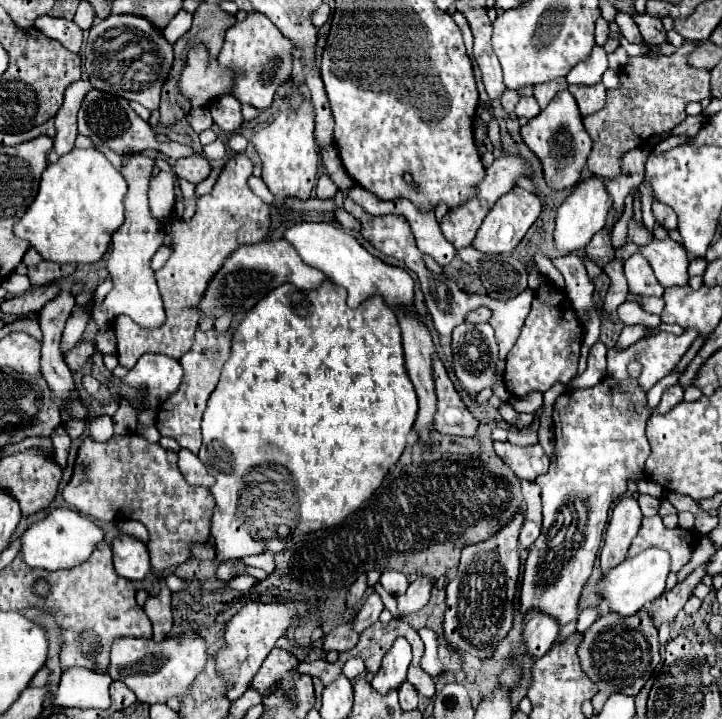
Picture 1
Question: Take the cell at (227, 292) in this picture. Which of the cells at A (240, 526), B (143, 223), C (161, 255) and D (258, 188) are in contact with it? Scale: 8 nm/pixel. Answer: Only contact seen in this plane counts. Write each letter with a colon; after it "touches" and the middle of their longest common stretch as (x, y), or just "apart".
A: touches (277, 288)
B: apart
C: apart
D: apart

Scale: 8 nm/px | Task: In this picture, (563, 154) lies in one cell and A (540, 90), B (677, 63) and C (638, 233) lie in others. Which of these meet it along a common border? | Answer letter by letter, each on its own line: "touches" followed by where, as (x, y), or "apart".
A: touches (553, 98)
B: touches (591, 141)
C: apart

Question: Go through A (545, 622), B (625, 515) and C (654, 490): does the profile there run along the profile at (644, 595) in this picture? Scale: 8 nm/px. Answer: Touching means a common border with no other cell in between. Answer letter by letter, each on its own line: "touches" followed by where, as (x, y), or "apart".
A: apart
B: touches (615, 566)
C: apart

